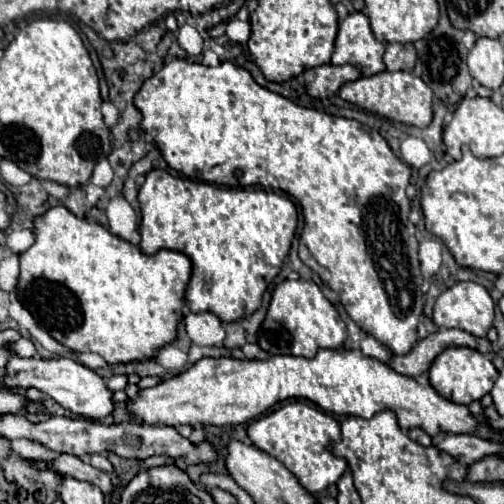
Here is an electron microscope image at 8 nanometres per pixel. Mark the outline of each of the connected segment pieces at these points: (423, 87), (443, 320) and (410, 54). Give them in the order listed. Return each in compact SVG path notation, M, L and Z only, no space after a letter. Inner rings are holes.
M380 72L368 78L358 78L350 84L344 84L340 88L340 98L348 100L368 112L380 114L388 120L394 122L402 122L408 126L418 126L418 128L426 128L432 120L432 102L434 102L434 92L432 88L418 78L414 72Z
M458 282L442 292L434 304L434 324L440 328L460 328L484 338L494 322L494 302L490 292L476 282Z
M388 44L384 64L388 70L412 70L416 64L414 44Z

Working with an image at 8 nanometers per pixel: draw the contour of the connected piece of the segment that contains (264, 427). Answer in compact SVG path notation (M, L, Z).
M296 400L296 402L284 404L278 410L272 410L270 414L254 420L248 426L248 436L256 448L280 460L300 480L300 484L312 494L320 494L330 484L336 484L340 476L344 474L344 470L348 468L346 460L334 456L330 450L332 440L340 440L338 422L310 402Z

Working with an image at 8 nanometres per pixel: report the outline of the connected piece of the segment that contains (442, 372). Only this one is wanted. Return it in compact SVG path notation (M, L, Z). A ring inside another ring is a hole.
M446 348L430 366L428 370L430 376L430 384L434 386L434 390L456 402L456 404L470 404L474 400L480 400L482 396L486 396L492 386L494 380L498 378L498 370L492 364L492 360L488 360L482 352L474 350L474 348Z

